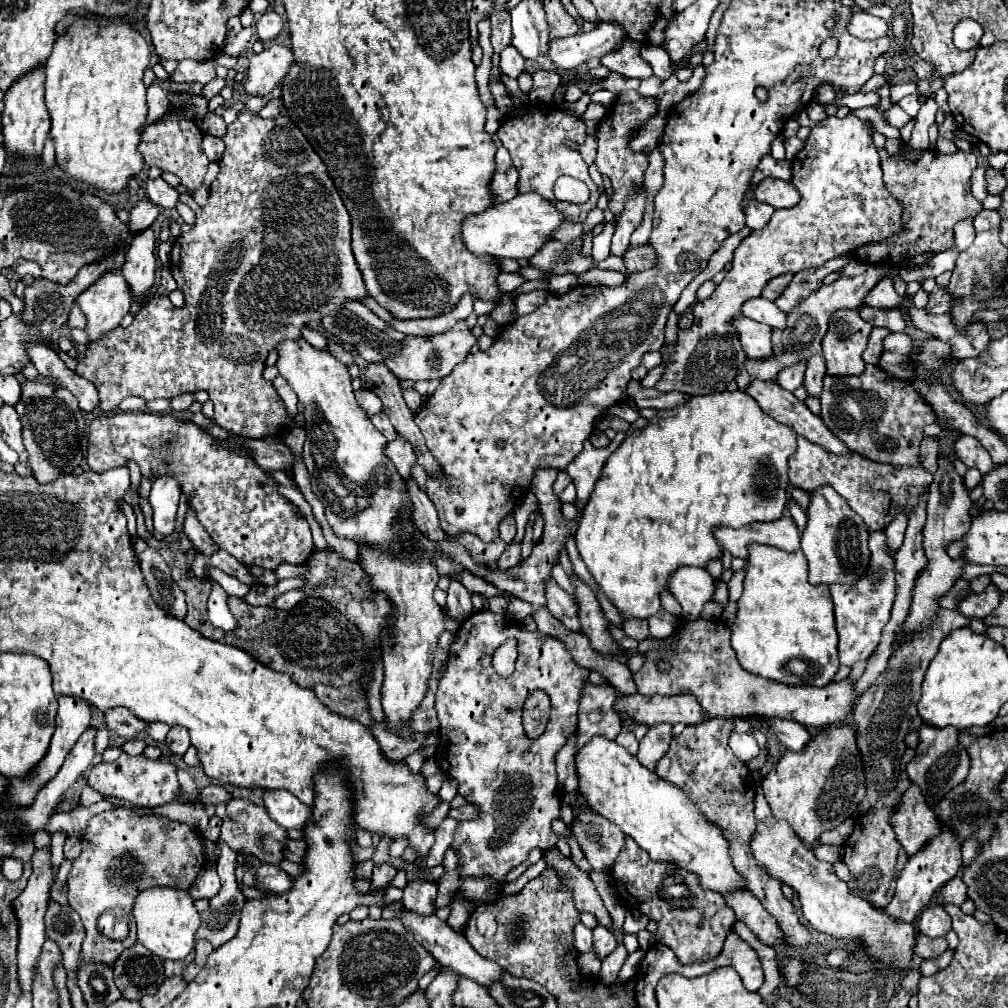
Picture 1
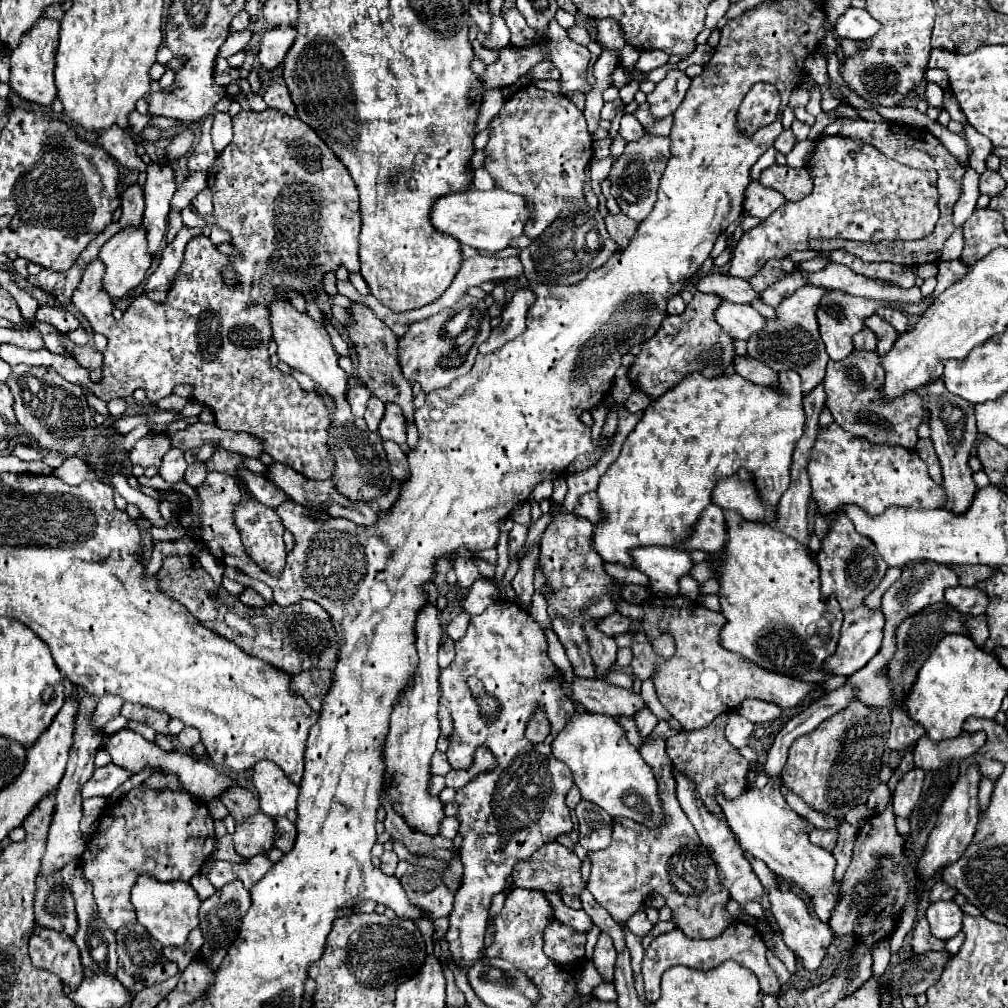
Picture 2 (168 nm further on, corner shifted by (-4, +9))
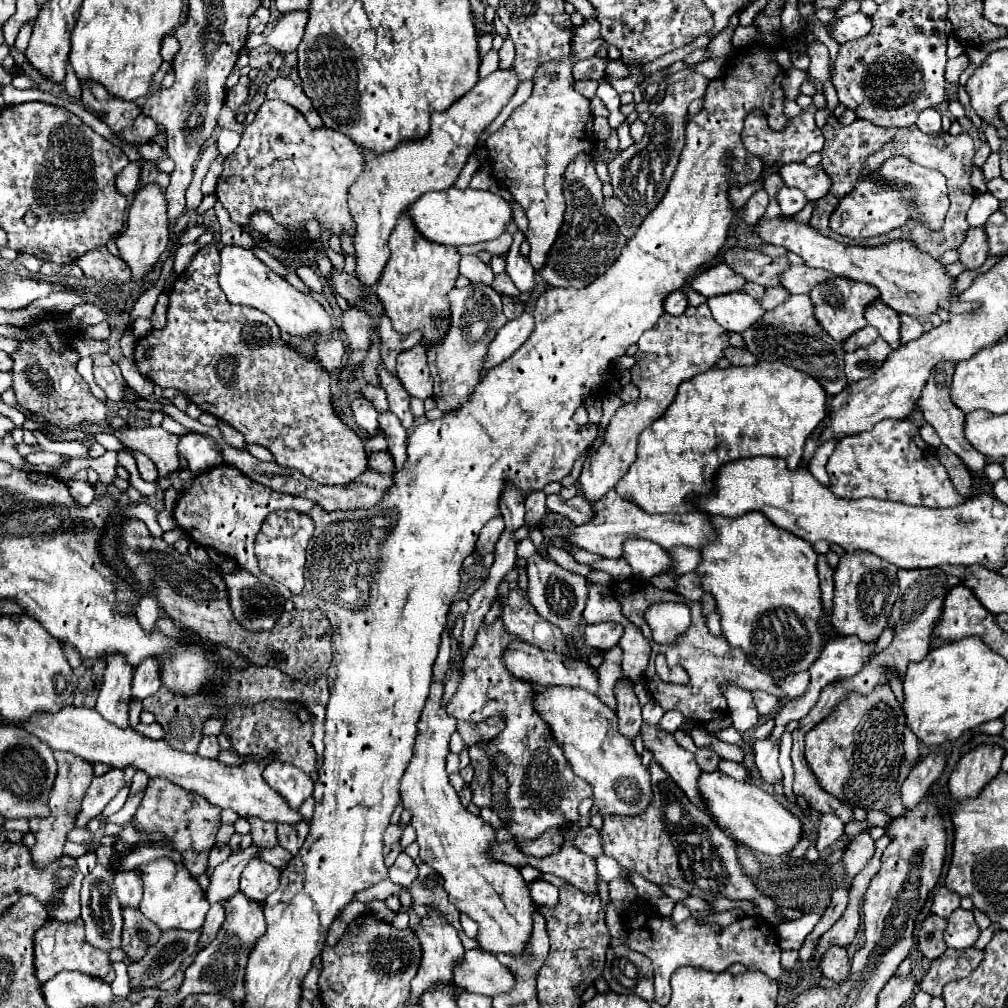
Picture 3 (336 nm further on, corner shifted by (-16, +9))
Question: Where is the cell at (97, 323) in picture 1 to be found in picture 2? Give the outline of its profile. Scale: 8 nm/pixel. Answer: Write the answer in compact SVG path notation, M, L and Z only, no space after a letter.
M122 228L120 232L116 232L102 248L100 248L100 260L106 264L106 274L104 274L104 288L106 292L118 300L126 294L130 294L136 286L142 284L150 264L152 264L152 256L148 254L148 242L146 242L146 234L144 228Z

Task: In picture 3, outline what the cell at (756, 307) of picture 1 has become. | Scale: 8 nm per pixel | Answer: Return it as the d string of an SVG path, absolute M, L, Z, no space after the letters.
M716 264L704 272L700 272L696 278L692 278L690 286L704 294L706 298L730 294L730 292L744 292L746 278L736 274L728 264Z

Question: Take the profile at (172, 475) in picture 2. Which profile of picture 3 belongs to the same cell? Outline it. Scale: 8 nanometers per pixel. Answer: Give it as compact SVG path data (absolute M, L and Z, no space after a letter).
M184 434L178 444L178 454L187 461L189 469L195 475L224 463L212 444L198 434Z

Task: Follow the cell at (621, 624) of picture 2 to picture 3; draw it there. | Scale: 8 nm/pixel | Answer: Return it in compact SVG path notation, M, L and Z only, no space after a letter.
M600 622L600 624L590 624L586 626L584 638L586 644L598 650L610 650L614 644L618 644L618 640L622 638L624 628L618 622Z

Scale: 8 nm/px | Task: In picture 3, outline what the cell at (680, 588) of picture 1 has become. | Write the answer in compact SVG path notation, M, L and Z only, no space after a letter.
M628 540L624 542L624 558L630 562L636 578L650 580L652 576L672 572L674 560L668 550L648 540Z

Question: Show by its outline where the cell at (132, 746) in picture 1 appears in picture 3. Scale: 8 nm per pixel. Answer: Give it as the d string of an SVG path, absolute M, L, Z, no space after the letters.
M66 706L64 710L56 712L56 714L44 714L44 718L36 718L36 722L32 722L32 726L24 726L30 734L38 736L42 742L46 742L52 750L62 750L62 752L70 752L76 754L88 762L104 762L110 764L112 768L128 768L132 766L134 770L142 770L146 772L150 778L166 778L170 782L176 782L178 786L182 786L184 790L196 792L200 796L204 796L208 802L220 806L220 808L232 808L234 812L238 812L242 818L246 816L256 816L268 822L300 822L302 816L296 810L288 810L288 802L284 802L284 798L280 798L280 794L276 794L262 778L262 770L268 762L244 762L240 766L226 766L218 760L210 760L210 758L202 758L198 754L188 754L188 752L180 752L174 746L168 746L166 740L152 740L146 738L142 734L138 734L134 728L118 728L118 726L110 726L108 722L104 722L104 718L100 718L100 714L96 714L96 710L88 710L88 708L76 708L76 706Z

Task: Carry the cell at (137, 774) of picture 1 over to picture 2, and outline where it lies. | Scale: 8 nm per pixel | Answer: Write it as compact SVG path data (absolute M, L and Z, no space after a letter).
M106 764L102 768L96 768L92 778L84 784L82 790L82 798L94 798L94 796L102 796L108 798L120 784L124 784L132 774L128 770L120 770L114 764Z

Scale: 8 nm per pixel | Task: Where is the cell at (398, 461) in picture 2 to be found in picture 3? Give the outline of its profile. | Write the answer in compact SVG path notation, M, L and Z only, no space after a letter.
M392 412L380 414L378 422L380 422L380 428L386 434L388 452L394 456L396 470L402 470L404 462L406 462L406 438L408 438L408 432L404 432L404 428L400 426L398 418Z

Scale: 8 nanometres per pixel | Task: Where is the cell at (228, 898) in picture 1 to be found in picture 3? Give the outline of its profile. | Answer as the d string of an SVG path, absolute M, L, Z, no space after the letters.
M236 892L232 898L226 898L222 904L226 908L226 920L220 932L216 934L214 942L206 946L202 952L198 952L194 962L186 968L184 984L180 986L178 992L182 992L184 998L188 994L198 994L198 992L224 994L234 1002L234 1006L240 1006L240 998L244 998L244 968L248 962L248 954L256 938L266 930L264 904L246 898L242 892Z

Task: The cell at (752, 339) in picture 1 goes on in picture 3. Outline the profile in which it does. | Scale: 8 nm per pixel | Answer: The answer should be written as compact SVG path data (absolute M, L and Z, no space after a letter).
M746 292L740 294L722 294L716 298L708 298L708 306L712 310L714 320L726 328L728 332L742 334L748 326L756 324L766 310Z

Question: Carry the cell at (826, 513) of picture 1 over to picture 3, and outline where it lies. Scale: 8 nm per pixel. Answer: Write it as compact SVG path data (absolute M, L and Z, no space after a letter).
M852 552L844 554L836 566L834 572L834 608L830 622L836 626L836 632L842 636L856 634L858 638L878 638L884 630L892 602L898 594L898 582L896 582L898 568L886 562L884 558L878 558L876 554L868 552Z

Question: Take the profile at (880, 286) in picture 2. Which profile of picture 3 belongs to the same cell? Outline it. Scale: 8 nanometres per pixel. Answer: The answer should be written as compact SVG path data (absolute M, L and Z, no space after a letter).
M790 266L790 270L784 272L782 286L792 294L808 294L816 284L822 284L830 278L836 276L828 274L826 270L812 270L810 266Z

